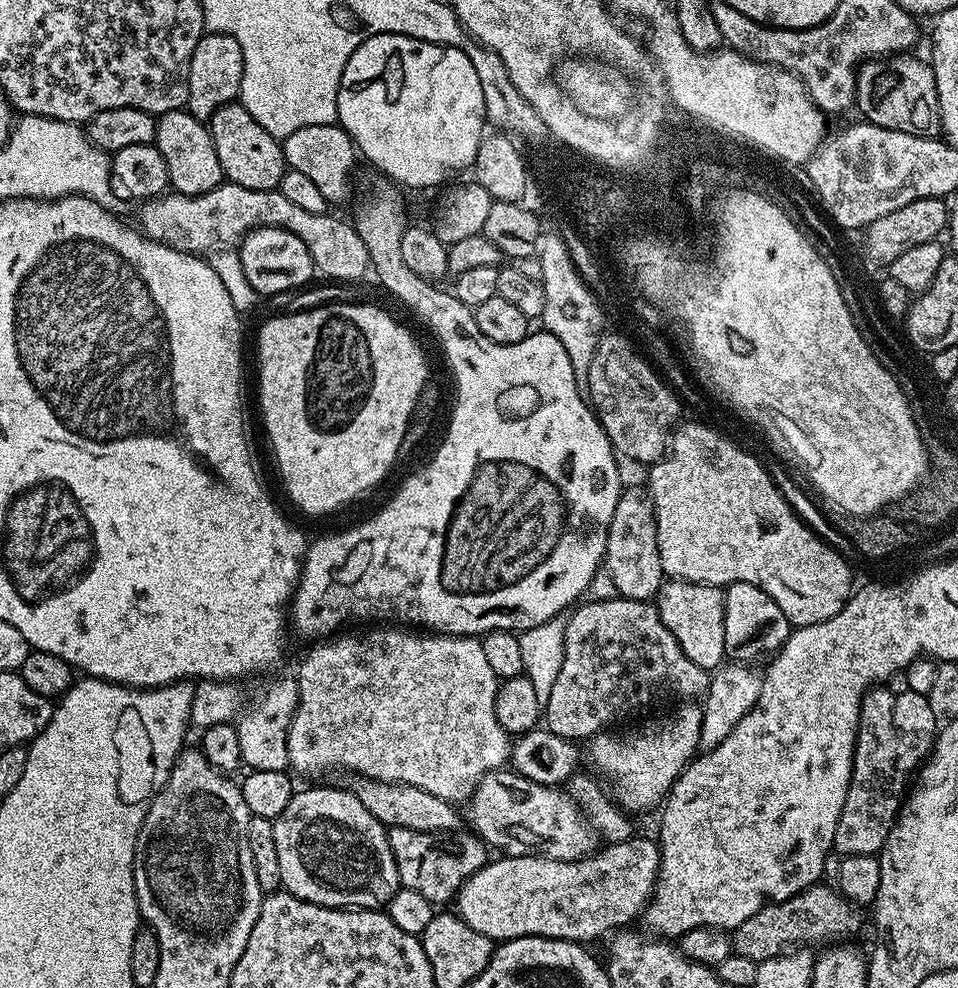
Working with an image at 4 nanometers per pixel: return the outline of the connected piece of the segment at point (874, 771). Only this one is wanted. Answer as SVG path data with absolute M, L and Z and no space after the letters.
M876 686L864 694L860 725L856 727L856 749L852 752L850 784L846 790L846 802L842 802L842 814L838 818L838 830L832 843L833 849L837 853L840 851L841 857L854 854L875 856L882 851L890 830L896 825L896 815L900 812L906 789L914 773L927 760L938 735L938 721L930 710L927 696L907 690L898 691L887 686Z

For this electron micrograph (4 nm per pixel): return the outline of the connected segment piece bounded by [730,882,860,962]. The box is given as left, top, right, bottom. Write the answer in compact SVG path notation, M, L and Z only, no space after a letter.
M817 882L794 894L794 898L767 904L758 910L758 914L750 914L750 918L731 933L732 950L737 956L759 962L781 956L797 946L828 946L833 942L844 942L860 928L860 916L856 912L859 912L857 905L840 895L835 887L827 888L824 882Z

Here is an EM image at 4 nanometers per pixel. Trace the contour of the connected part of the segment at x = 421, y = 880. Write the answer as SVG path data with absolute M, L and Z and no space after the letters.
M406 826L388 829L390 850L394 854L394 862L398 866L398 878L401 888L409 888L425 898L434 906L444 906L447 902L455 901L457 892L484 864L490 859L489 849L479 836L468 830L455 832L423 832L422 830L406 830Z

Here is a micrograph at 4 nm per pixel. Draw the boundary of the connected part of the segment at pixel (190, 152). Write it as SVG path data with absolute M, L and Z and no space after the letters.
M187 110L159 113L154 143L162 158L166 158L168 182L173 193L201 196L225 183L222 162L218 162L218 150L214 150L207 123L194 118Z

